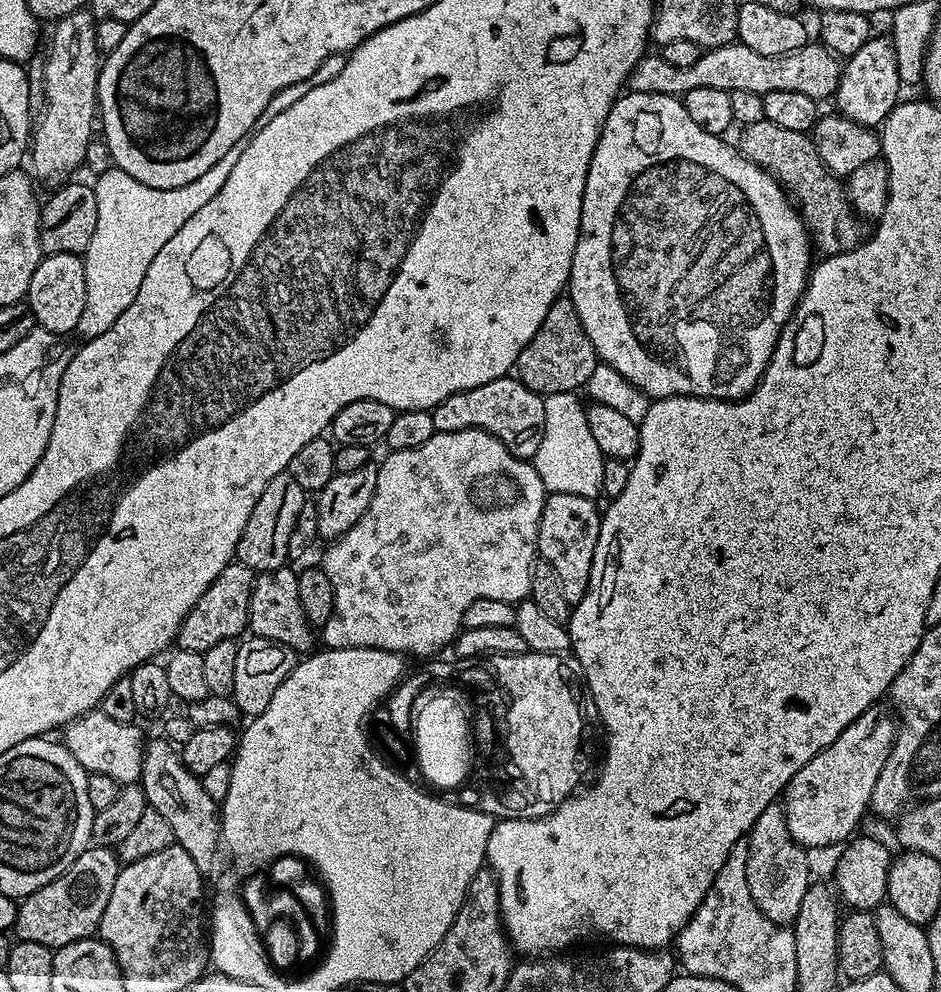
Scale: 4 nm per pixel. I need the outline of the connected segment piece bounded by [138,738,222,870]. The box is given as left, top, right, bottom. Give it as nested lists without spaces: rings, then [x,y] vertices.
[[[149,739],[144,745],[141,758],[141,776],[139,785],[144,789],[151,811],[162,814],[174,830],[176,844],[194,858],[202,870],[208,870],[212,864],[212,855],[221,851],[220,812],[218,802],[203,789],[201,777],[195,776],[182,762],[179,751],[167,739]]]

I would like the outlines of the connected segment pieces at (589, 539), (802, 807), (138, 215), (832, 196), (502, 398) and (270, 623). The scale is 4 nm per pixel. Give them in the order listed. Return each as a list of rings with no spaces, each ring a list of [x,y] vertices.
[[[554,492],[545,495],[544,509],[540,515],[536,550],[541,561],[552,567],[554,575],[560,579],[564,600],[568,606],[575,606],[588,590],[592,578],[592,563],[596,547],[600,541],[601,509],[596,509],[595,499],[578,494]]]
[[[873,706],[864,711],[830,746],[826,746],[794,778],[789,782],[782,796],[782,807],[786,826],[790,834],[796,839],[796,843],[805,849],[828,848],[831,844],[843,845],[853,835],[852,832],[860,824],[864,811],[869,811],[872,795],[874,794],[874,782],[878,782],[878,774],[882,774],[882,766],[886,766],[886,758],[892,752],[892,744],[896,740],[898,731],[894,723],[894,716],[887,707]]]
[[[239,147],[226,150],[226,154],[222,154],[222,158],[218,158],[218,162],[214,162],[214,166],[210,166],[210,170],[206,170],[206,174],[202,174],[202,178],[194,178],[194,182],[186,182],[186,186],[178,186],[177,188],[151,188],[142,182],[138,182],[130,174],[126,174],[126,170],[115,166],[109,166],[97,180],[94,180],[96,197],[98,198],[98,227],[94,229],[94,238],[90,238],[90,246],[82,254],[84,273],[86,274],[86,302],[88,303],[86,309],[87,323],[98,323],[100,315],[102,315],[104,311],[108,311],[107,319],[114,321],[122,314],[122,310],[126,310],[126,306],[130,306],[130,302],[134,302],[134,294],[138,294],[138,286],[142,286],[142,278],[146,278],[146,270],[150,266],[150,262],[154,262],[154,254],[158,254],[158,250],[162,250],[162,246],[166,246],[166,242],[170,242],[170,238],[174,238],[174,234],[178,234],[178,230],[182,230],[182,226],[186,226],[186,222],[190,218],[194,218],[194,214],[198,214],[198,210],[202,210],[202,206],[206,206],[206,202],[210,198],[214,198],[214,194],[218,190],[222,190],[222,182],[226,182],[226,178],[230,178],[230,170],[234,170],[234,162],[238,162],[239,157]]]
[[[763,119],[753,124],[743,125],[738,143],[738,151],[759,168],[764,168],[780,182],[781,188],[794,201],[800,219],[804,221],[810,240],[821,253],[833,251],[832,236],[836,239],[836,248],[847,250],[857,248],[866,239],[865,221],[852,211],[848,203],[846,188],[820,160],[811,135],[798,130],[785,130],[783,126],[774,126],[774,122]]]
[[[511,375],[486,382],[477,388],[454,394],[431,409],[437,432],[457,432],[463,428],[481,428],[497,436],[519,460],[531,461],[542,442],[546,426],[544,397],[530,390],[519,378]]]
[[[285,566],[273,572],[259,573],[253,579],[250,606],[248,607],[248,628],[253,637],[272,640],[275,644],[285,644],[297,654],[313,651],[313,625],[308,623],[298,598],[298,572],[295,567]]]

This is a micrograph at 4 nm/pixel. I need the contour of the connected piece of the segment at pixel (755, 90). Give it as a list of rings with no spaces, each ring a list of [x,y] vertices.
[[[733,42],[721,48],[710,48],[701,51],[698,62],[694,66],[678,68],[670,66],[663,55],[646,54],[634,66],[628,76],[627,87],[633,92],[653,92],[677,98],[685,92],[698,90],[698,86],[711,86],[714,90],[737,92],[746,90],[750,94],[765,96],[774,90],[798,90],[798,94],[806,94],[817,102],[831,97],[836,91],[842,71],[841,61],[835,52],[828,51],[819,42],[809,42],[798,50],[790,50],[790,54],[758,54],[750,50],[750,46]]]

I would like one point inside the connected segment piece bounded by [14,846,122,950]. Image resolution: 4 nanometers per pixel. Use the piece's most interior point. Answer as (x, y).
(70, 907)

